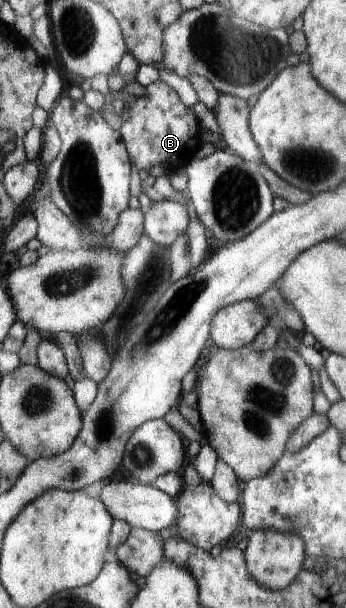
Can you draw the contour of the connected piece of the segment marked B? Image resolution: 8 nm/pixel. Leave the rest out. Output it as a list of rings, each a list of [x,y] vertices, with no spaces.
[[[157,80],[146,89],[145,95],[133,96],[129,103],[121,105],[126,116],[121,116],[117,120],[119,125],[114,125],[124,139],[130,160],[145,173],[155,165],[160,165],[166,171],[173,169],[173,165],[188,165],[199,149],[199,123],[193,109],[183,105],[179,95],[163,80]]]

